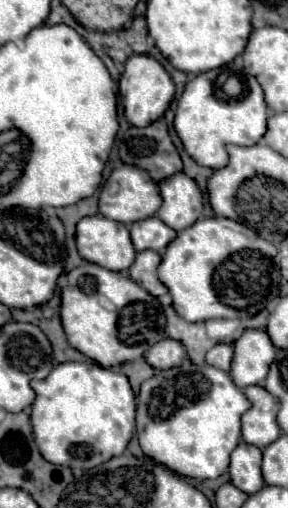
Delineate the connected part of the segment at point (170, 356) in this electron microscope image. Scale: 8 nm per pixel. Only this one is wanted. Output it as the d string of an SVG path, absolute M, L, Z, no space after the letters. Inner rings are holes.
M163 338L161 342L153 344L147 352L145 352L145 360L149 366L157 368L157 370L167 370L173 366L181 366L185 360L185 348L181 342L173 340L173 338Z

